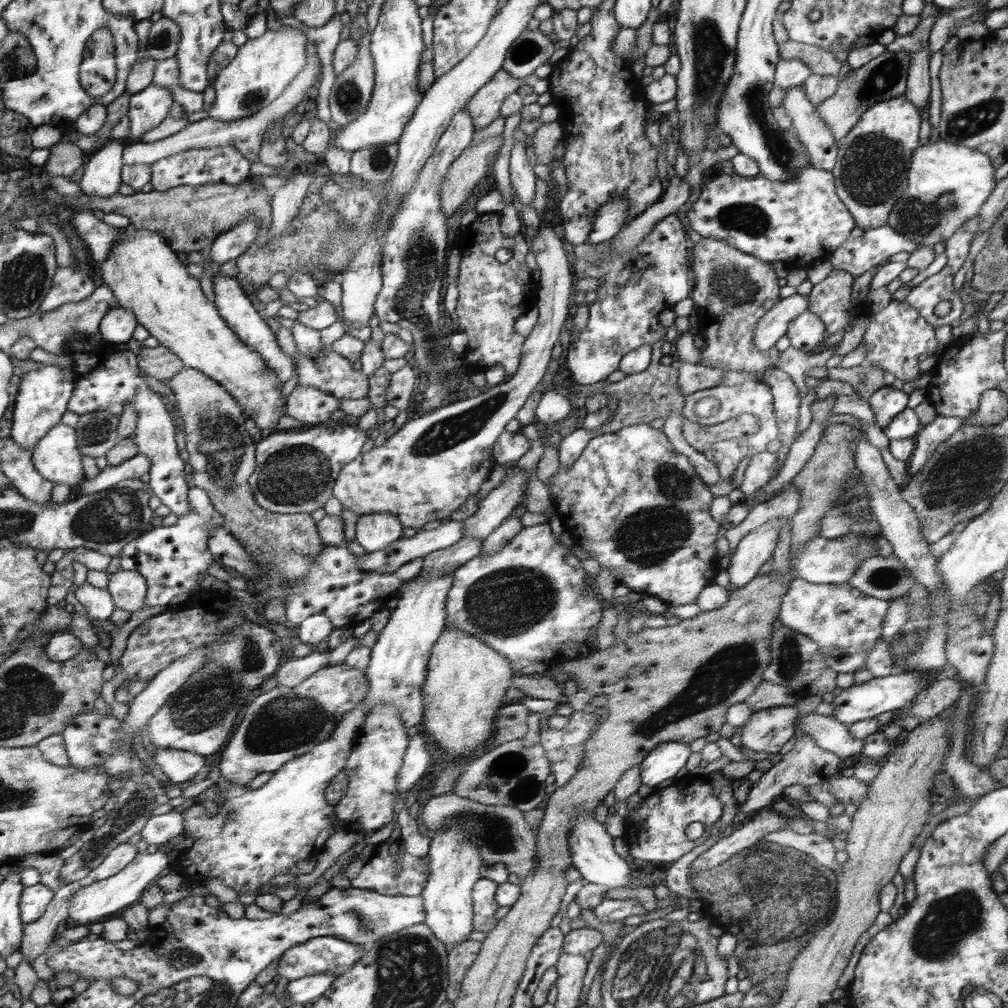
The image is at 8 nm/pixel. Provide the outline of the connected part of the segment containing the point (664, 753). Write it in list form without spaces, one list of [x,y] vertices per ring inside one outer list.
[[[671,741],[658,744],[639,765],[641,784],[656,789],[662,780],[672,778],[678,770],[682,770],[692,753],[688,743]]]

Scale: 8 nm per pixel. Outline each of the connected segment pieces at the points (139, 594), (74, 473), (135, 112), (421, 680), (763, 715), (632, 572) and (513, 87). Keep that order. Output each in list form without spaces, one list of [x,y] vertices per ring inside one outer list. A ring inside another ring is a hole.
[[[120,570],[109,574],[106,590],[111,592],[114,604],[124,610],[136,611],[146,608],[148,581],[140,571]]]
[[[63,423],[54,427],[31,451],[31,456],[36,470],[45,480],[52,484],[68,484],[72,490],[80,488],[84,472],[74,427]]]
[[[150,84],[138,94],[131,95],[127,112],[130,119],[128,141],[139,141],[148,130],[160,126],[169,115],[170,107],[175,101],[170,88],[162,88],[160,84]]]
[[[454,571],[432,579],[419,575],[397,591],[400,596],[397,606],[372,646],[372,658],[365,671],[369,680],[367,705],[370,710],[380,704],[396,706],[406,729],[420,727],[425,719],[424,685],[428,679],[429,658],[434,644],[448,627],[445,602],[452,582]]]
[[[773,707],[755,712],[742,728],[742,746],[756,752],[780,753],[780,746],[794,737],[796,707]]]
[[[634,424],[618,432],[596,435],[572,466],[560,465],[548,490],[575,544],[588,551],[600,566],[607,566],[619,584],[631,591],[657,596],[671,607],[694,604],[708,582],[714,584],[714,576],[720,572],[714,546],[720,524],[711,512],[716,497],[701,480],[693,462],[672,446],[662,430],[649,424]]]
[[[498,70],[476,94],[470,97],[466,104],[473,124],[478,128],[486,128],[501,114],[504,100],[517,92],[524,80],[506,70]]]

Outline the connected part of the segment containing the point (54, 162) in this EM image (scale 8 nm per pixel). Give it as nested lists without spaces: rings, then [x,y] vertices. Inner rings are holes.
[[[62,138],[49,148],[49,157],[44,167],[51,176],[71,177],[84,162],[84,154],[74,142]]]

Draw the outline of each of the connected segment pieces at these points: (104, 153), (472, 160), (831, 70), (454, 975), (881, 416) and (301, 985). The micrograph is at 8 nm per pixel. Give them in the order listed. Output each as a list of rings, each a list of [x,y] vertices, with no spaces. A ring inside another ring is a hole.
[[[109,139],[86,162],[82,178],[77,182],[81,192],[92,196],[114,196],[119,193],[124,163],[123,139]]]
[[[498,134],[471,144],[452,164],[441,188],[442,209],[446,216],[454,214],[454,210],[468,200],[472,190],[486,176],[494,154],[503,142],[503,135]]]
[[[790,38],[782,43],[781,55],[782,59],[796,59],[802,61],[802,63],[806,64],[806,66],[810,68],[814,74],[820,76],[838,75],[838,72],[842,70],[842,65],[844,64],[842,61],[838,61],[835,53],[830,50],[826,50],[825,48],[818,47],[813,44],[796,42],[794,40],[790,40]]]
[[[468,940],[451,948],[449,952],[450,986],[449,999],[454,1002],[461,994],[462,982],[465,980],[469,969],[473,967],[474,960],[477,960],[481,952],[480,941]]]
[[[883,386],[876,390],[869,398],[870,408],[877,417],[877,426],[884,428],[888,426],[892,418],[896,418],[909,402],[909,395],[902,390],[890,386]]]
[[[326,971],[317,975],[305,976],[298,980],[290,980],[286,992],[292,1004],[305,1004],[310,1000],[318,1000],[330,988],[336,978],[336,971]]]

